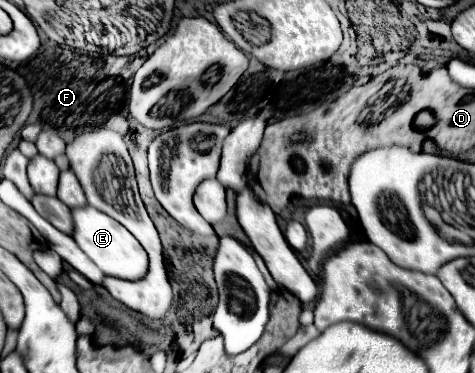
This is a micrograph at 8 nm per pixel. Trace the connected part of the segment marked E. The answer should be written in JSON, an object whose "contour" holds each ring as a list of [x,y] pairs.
{"contour":[[[82,206],[82,208],[72,208],[72,222],[74,222],[74,232],[72,238],[80,246],[80,250],[106,274],[114,278],[124,278],[124,280],[138,280],[144,276],[148,262],[146,262],[146,252],[140,248],[136,238],[114,218],[106,216],[104,212],[92,208],[92,206]]]}

